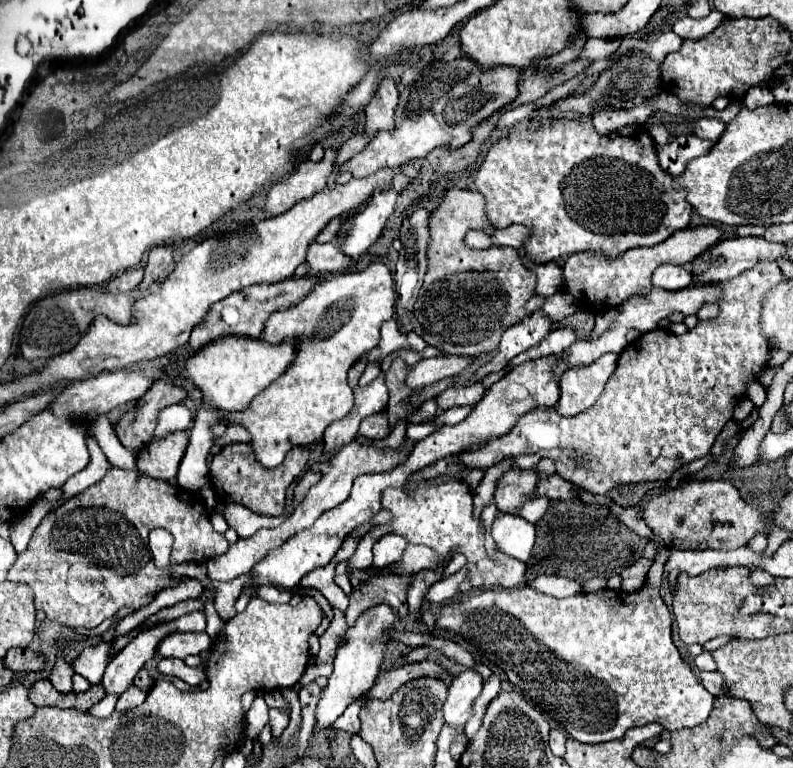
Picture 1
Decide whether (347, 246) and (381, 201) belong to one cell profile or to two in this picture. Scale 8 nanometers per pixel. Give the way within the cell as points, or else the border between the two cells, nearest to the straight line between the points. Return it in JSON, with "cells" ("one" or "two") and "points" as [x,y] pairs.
{"cells":"one","points":[[376,211]]}

